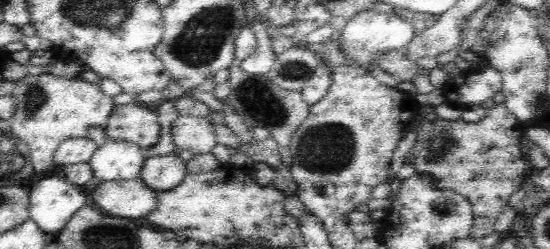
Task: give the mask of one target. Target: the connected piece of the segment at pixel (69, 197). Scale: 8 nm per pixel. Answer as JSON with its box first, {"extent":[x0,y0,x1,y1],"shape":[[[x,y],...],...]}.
{"extent":[28,174,90,232],"shape":[[[51,174],[36,176],[29,184],[29,211],[28,216],[39,224],[45,232],[57,232],[62,229],[71,215],[87,206],[90,192],[79,184],[69,180],[67,175]]]}

